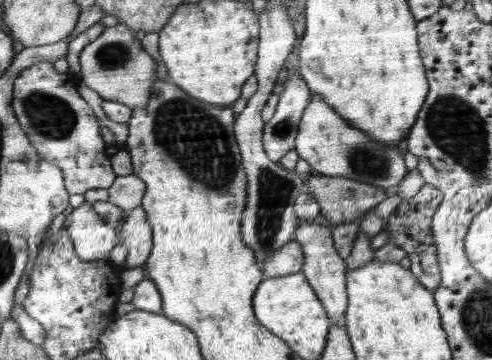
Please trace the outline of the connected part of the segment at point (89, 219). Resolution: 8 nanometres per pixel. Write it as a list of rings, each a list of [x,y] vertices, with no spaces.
[[[86,201],[74,208],[67,219],[68,226],[62,232],[72,238],[75,252],[83,261],[109,258],[118,238],[115,225],[108,226]]]

